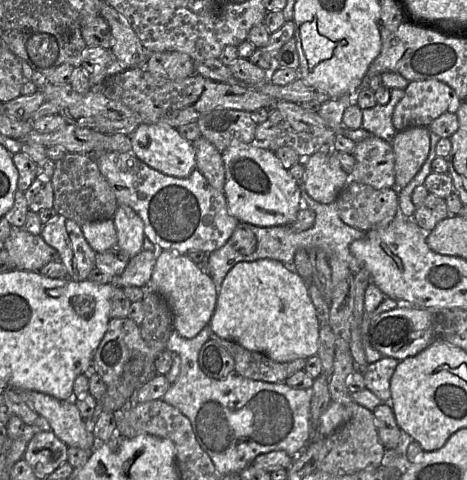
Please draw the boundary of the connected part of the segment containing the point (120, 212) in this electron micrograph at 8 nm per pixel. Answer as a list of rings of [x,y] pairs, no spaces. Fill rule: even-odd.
[[[119,205],[112,220],[117,233],[117,246],[130,257],[141,252],[145,240],[141,218],[130,207]]]

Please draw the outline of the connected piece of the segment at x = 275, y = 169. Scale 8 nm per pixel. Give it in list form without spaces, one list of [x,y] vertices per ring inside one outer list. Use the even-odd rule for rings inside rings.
[[[238,144],[221,152],[225,170],[224,195],[229,213],[239,222],[260,227],[289,225],[301,209],[301,185],[290,175],[273,151]]]

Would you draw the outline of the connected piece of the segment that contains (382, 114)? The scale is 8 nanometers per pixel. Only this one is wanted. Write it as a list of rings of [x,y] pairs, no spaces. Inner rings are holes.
[[[391,89],[390,100],[385,105],[379,105],[362,110],[361,128],[373,135],[391,143],[398,132],[392,123],[392,114],[396,104],[403,98],[404,90]]]

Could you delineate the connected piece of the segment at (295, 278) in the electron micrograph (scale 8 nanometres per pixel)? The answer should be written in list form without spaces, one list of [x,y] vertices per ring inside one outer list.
[[[278,260],[240,262],[231,268],[218,290],[217,304],[208,325],[217,336],[262,353],[276,362],[308,359],[318,353],[320,323],[307,285],[298,273],[288,270]]]

